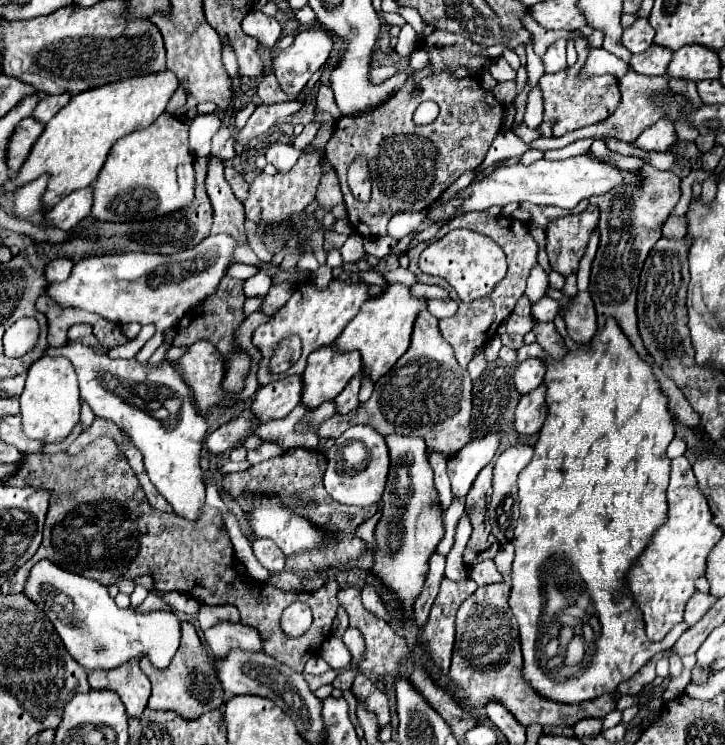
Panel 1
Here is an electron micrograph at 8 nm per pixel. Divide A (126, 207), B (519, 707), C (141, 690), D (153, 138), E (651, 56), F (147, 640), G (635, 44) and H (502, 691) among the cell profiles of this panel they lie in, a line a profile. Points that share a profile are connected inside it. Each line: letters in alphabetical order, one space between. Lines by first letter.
A D
B H
C
E
F
G

